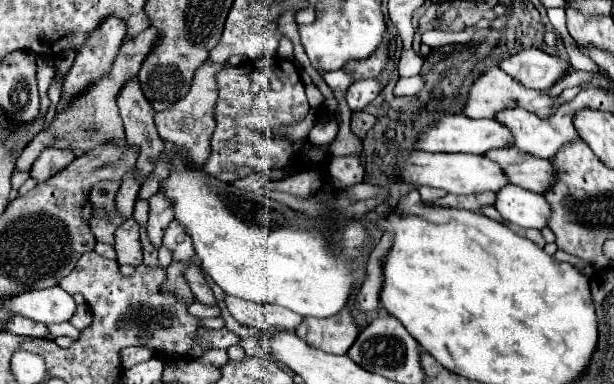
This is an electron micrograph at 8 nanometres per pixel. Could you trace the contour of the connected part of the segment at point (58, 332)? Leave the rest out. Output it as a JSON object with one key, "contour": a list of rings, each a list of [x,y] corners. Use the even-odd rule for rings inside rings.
{"contour":[[[67,322],[67,324],[51,324],[51,326],[49,326],[49,332],[51,332],[51,336],[55,336],[55,338],[57,338],[57,336],[69,336],[69,338],[75,338],[75,340],[77,340],[79,334],[81,334],[81,332],[79,332],[77,328],[73,328],[69,322]]]}

